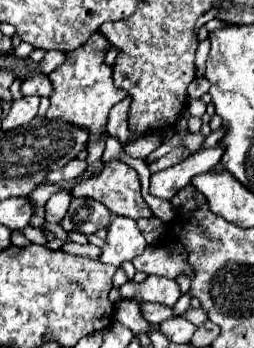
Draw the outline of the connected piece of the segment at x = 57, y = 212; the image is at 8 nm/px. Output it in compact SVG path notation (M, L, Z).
M68 190L56 192L48 202L46 202L46 222L60 222L64 218L64 212L68 210L72 196Z

